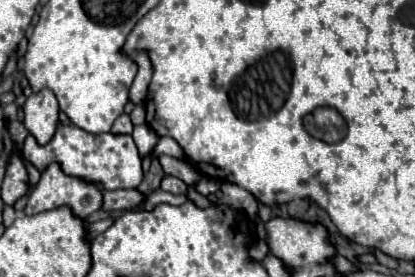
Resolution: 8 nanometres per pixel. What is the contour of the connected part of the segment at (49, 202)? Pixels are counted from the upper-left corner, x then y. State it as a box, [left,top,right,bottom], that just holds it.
[25,163,103,217]

